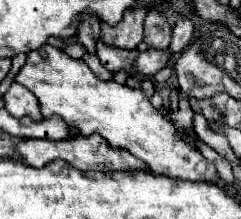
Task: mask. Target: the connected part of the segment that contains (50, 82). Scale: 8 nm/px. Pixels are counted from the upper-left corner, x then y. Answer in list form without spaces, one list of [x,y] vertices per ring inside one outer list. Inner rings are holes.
[[[44,45],[42,51],[30,51],[24,67],[18,71],[16,81],[30,89],[42,107],[44,119],[52,115],[62,117],[68,125],[78,125],[82,135],[98,133],[112,147],[120,147],[142,159],[152,173],[168,175],[188,181],[218,181],[216,163],[208,161],[198,147],[184,141],[172,121],[156,109],[150,99],[128,85],[120,85],[114,79],[98,79],[82,59],[72,59],[64,51]],[[40,53],[46,53],[42,57]]]

